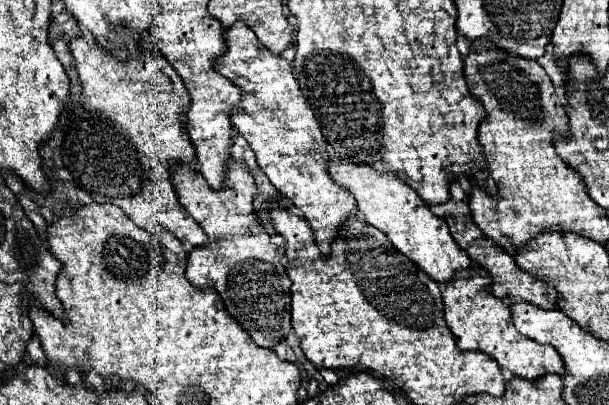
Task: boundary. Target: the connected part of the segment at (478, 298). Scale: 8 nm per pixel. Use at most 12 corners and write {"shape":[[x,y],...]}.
{"shape":[[477,266],[443,288],[459,350],[519,378],[565,376],[553,346],[519,334]]}

